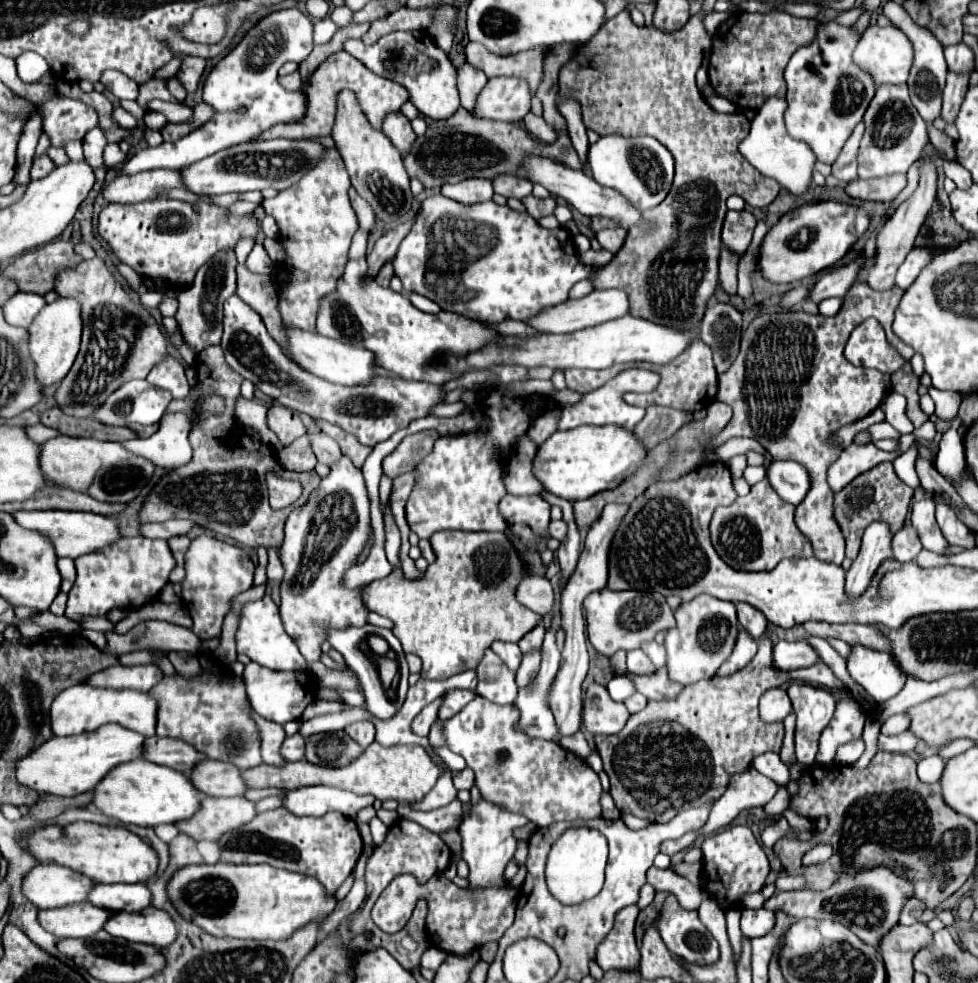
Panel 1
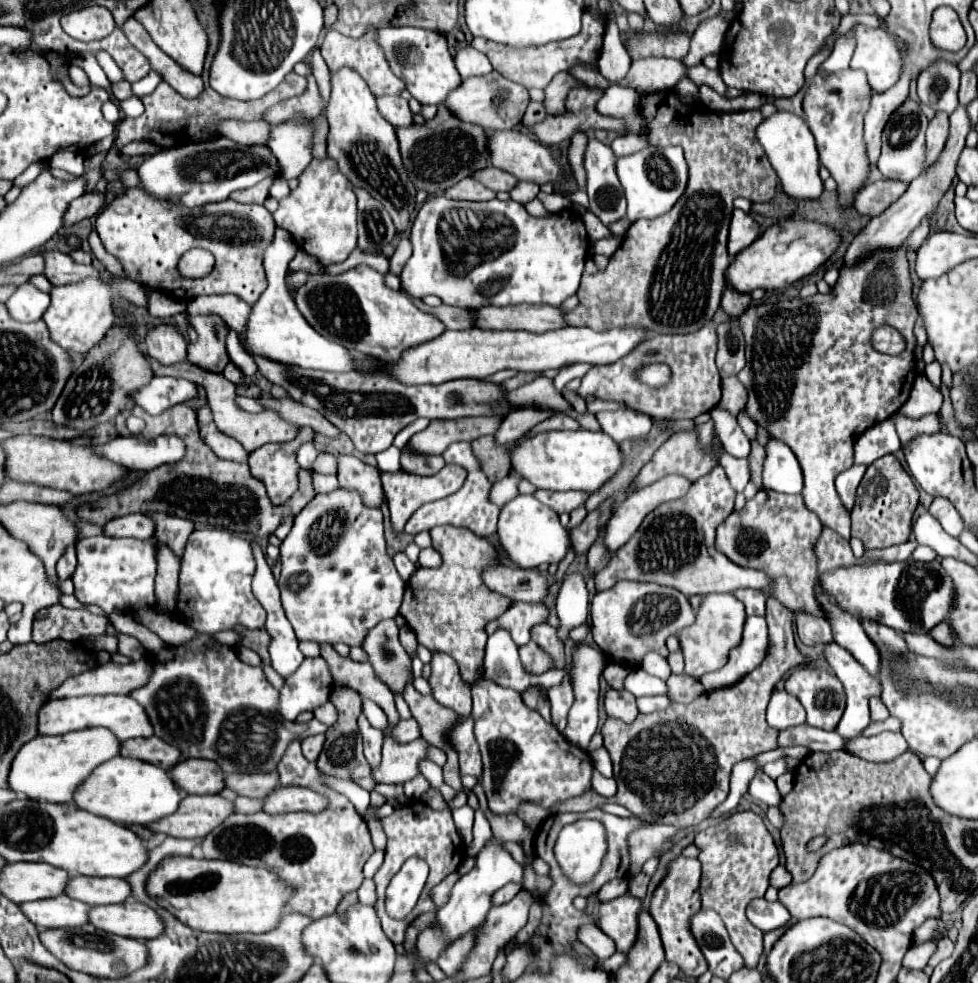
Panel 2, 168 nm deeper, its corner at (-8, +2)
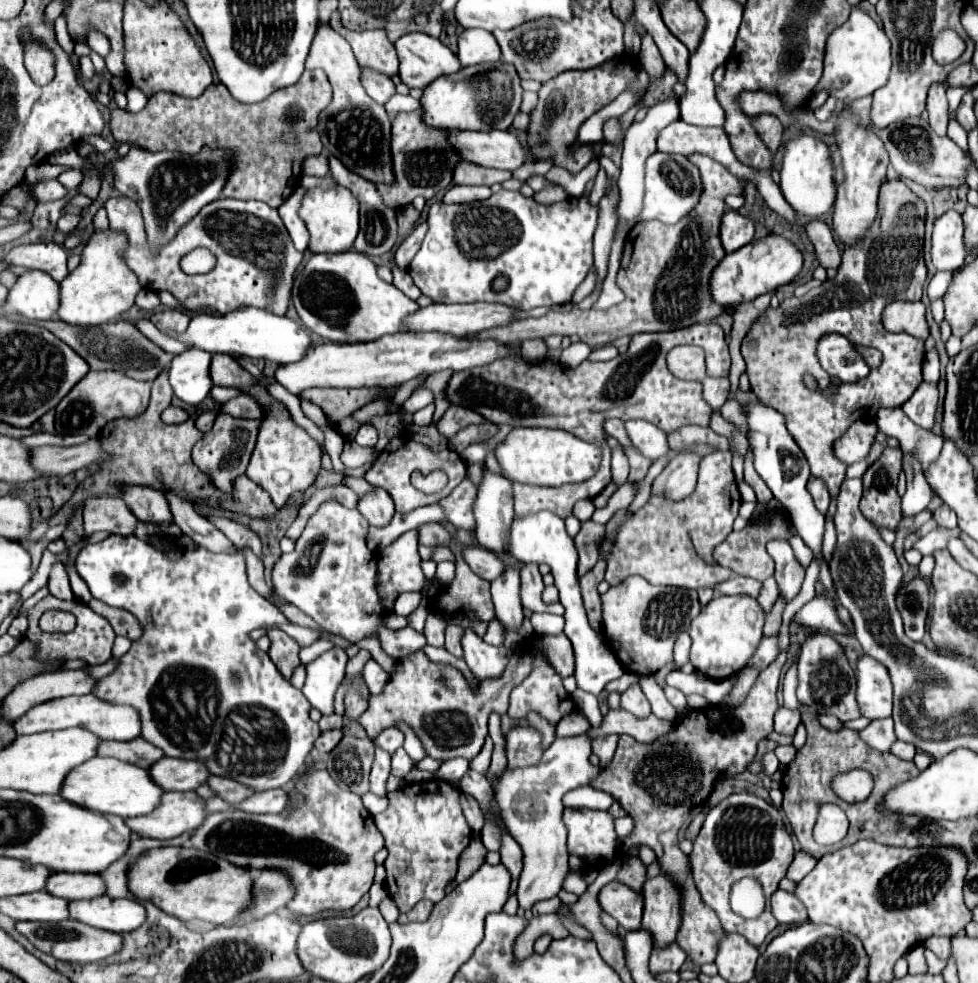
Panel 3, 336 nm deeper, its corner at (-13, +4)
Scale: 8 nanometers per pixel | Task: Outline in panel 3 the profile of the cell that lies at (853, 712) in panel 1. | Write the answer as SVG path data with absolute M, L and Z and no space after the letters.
M861 655L857 659L855 675L857 675L857 703L861 715L867 719L889 717L893 687L887 669L879 661Z

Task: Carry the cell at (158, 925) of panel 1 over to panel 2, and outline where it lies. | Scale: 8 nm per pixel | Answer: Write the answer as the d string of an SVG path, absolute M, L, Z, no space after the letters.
M128 901L122 905L102 905L92 907L88 913L90 925L96 929L104 929L112 935L122 935L130 939L150 939L162 933L164 923L154 909L148 905Z

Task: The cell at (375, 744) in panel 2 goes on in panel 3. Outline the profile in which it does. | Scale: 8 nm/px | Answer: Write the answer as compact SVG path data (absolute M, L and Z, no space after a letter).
M375 747L375 761L371 767L371 777L369 777L369 785L375 795L385 795L385 781L389 777L389 763L391 763L391 755L387 751L383 751L381 747Z

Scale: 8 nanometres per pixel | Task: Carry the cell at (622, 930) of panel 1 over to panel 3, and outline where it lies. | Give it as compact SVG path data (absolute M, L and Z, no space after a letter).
M607 883L599 893L599 903L605 913L609 913L619 927L625 931L637 931L643 915L643 895L629 889L623 883Z

